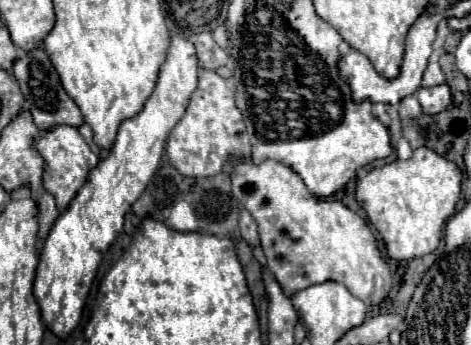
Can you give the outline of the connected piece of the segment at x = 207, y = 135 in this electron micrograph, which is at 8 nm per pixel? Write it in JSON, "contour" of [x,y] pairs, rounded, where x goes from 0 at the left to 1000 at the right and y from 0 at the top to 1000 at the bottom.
{"contour":[[[420,203],[420,255],[403,278],[395,330],[365,371],[357,394],[352,446],[361,475],[386,510],[403,510],[403,516],[446,516],[471,499],[476,470],[488,452],[497,458],[531,452],[531,400],[518,365],[514,325],[501,307],[497,261],[459,209]]]}

